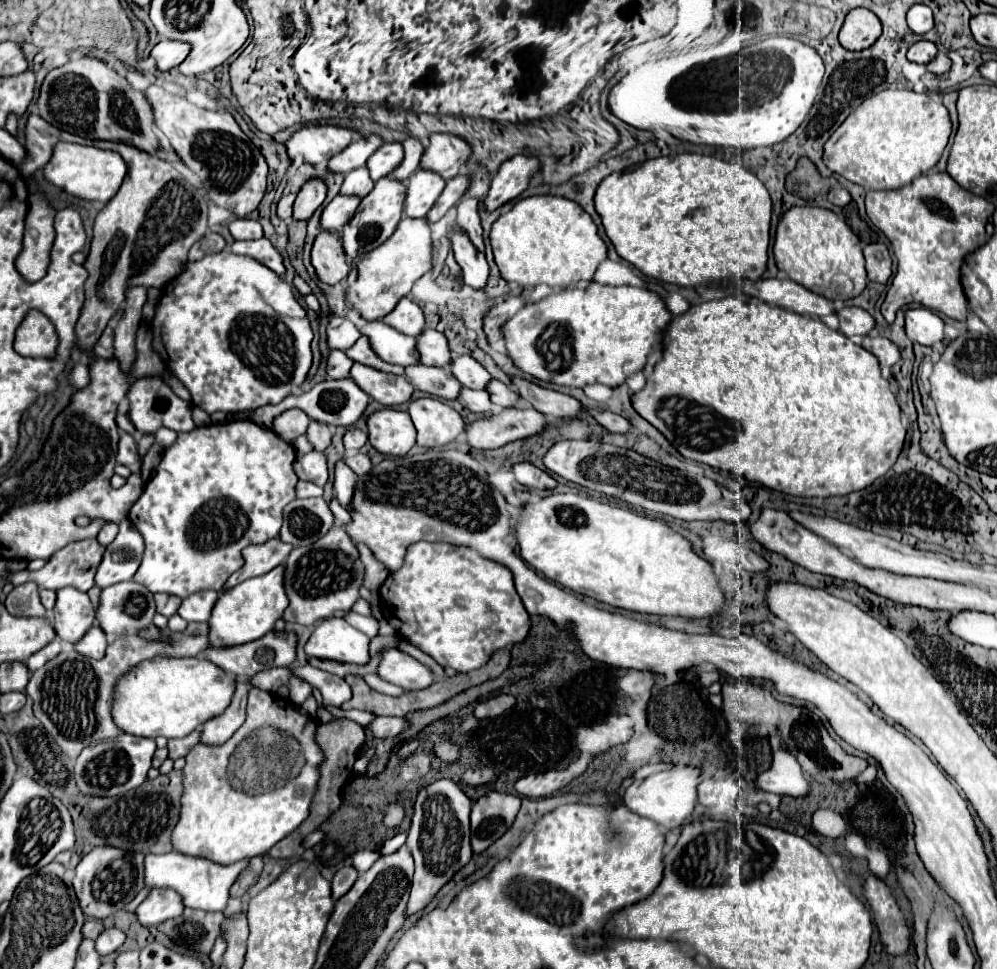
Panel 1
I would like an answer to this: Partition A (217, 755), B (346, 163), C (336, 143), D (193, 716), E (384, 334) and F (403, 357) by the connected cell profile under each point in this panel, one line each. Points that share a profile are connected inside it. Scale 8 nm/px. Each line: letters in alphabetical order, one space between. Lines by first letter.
A
B
C
D
E F

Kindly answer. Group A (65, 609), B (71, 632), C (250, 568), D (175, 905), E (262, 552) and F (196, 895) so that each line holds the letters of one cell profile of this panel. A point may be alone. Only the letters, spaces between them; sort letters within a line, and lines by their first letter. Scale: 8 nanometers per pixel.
A B
C E
D
F

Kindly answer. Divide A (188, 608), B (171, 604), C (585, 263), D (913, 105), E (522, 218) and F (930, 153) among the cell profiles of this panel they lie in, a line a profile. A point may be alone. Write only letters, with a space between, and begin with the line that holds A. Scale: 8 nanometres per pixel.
A
B
C E
D F

